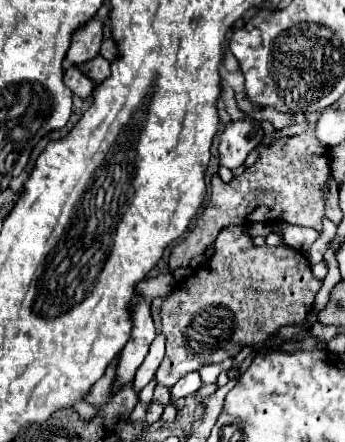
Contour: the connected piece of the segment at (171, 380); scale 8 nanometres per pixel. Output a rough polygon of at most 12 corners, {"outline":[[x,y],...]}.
{"outline":[[219,233],[161,305],[171,389],[283,325],[321,281],[287,245]]}

